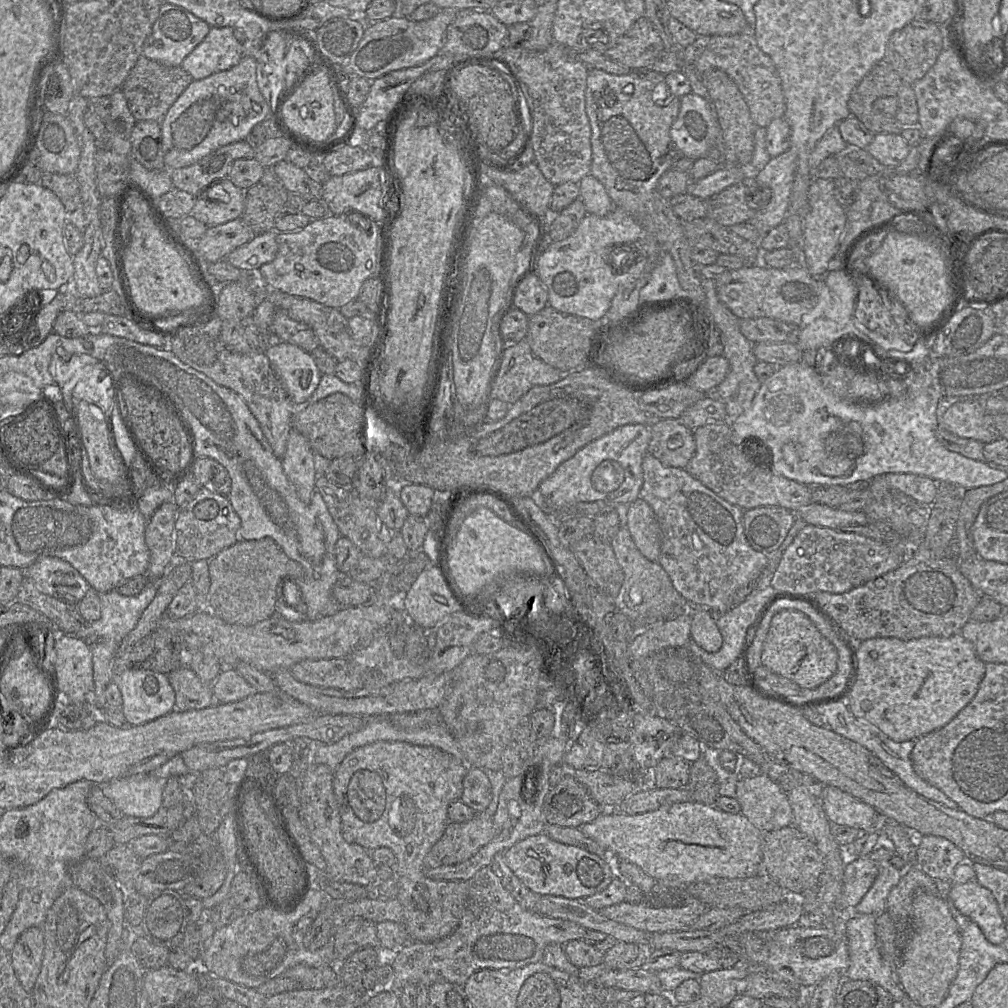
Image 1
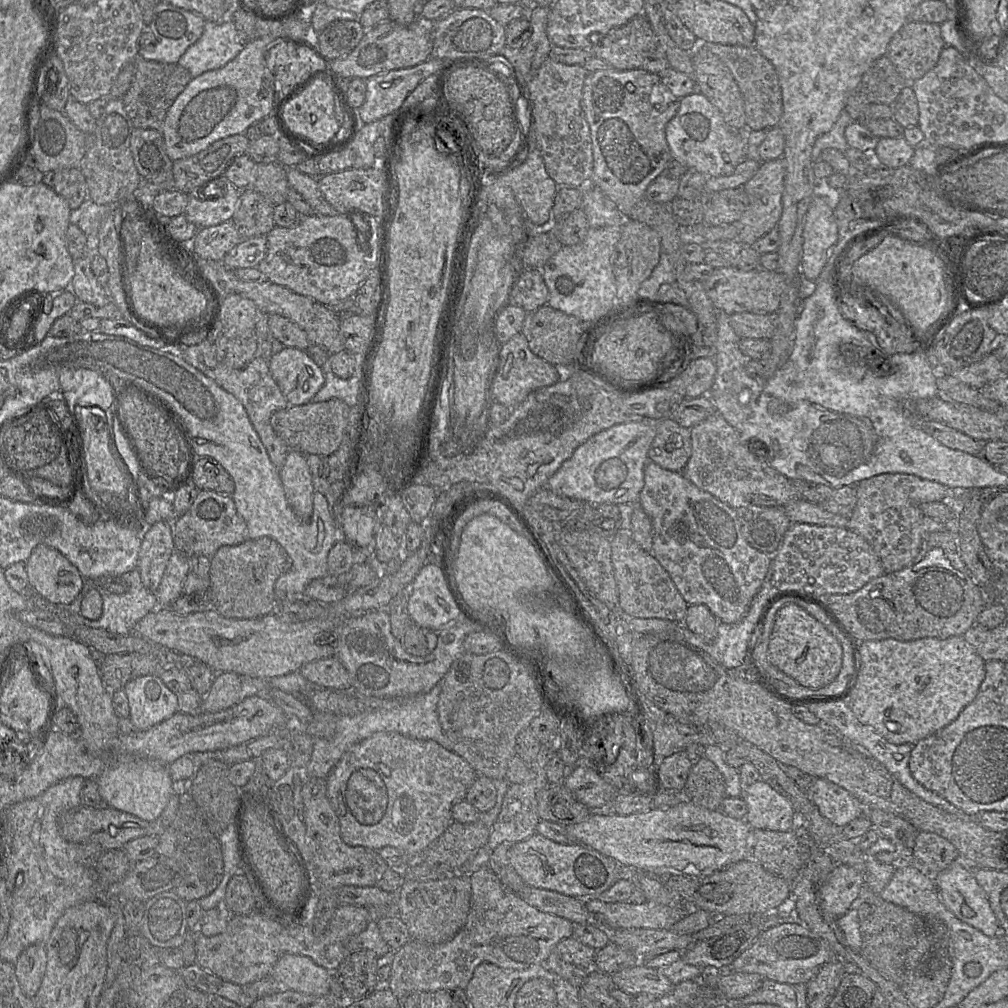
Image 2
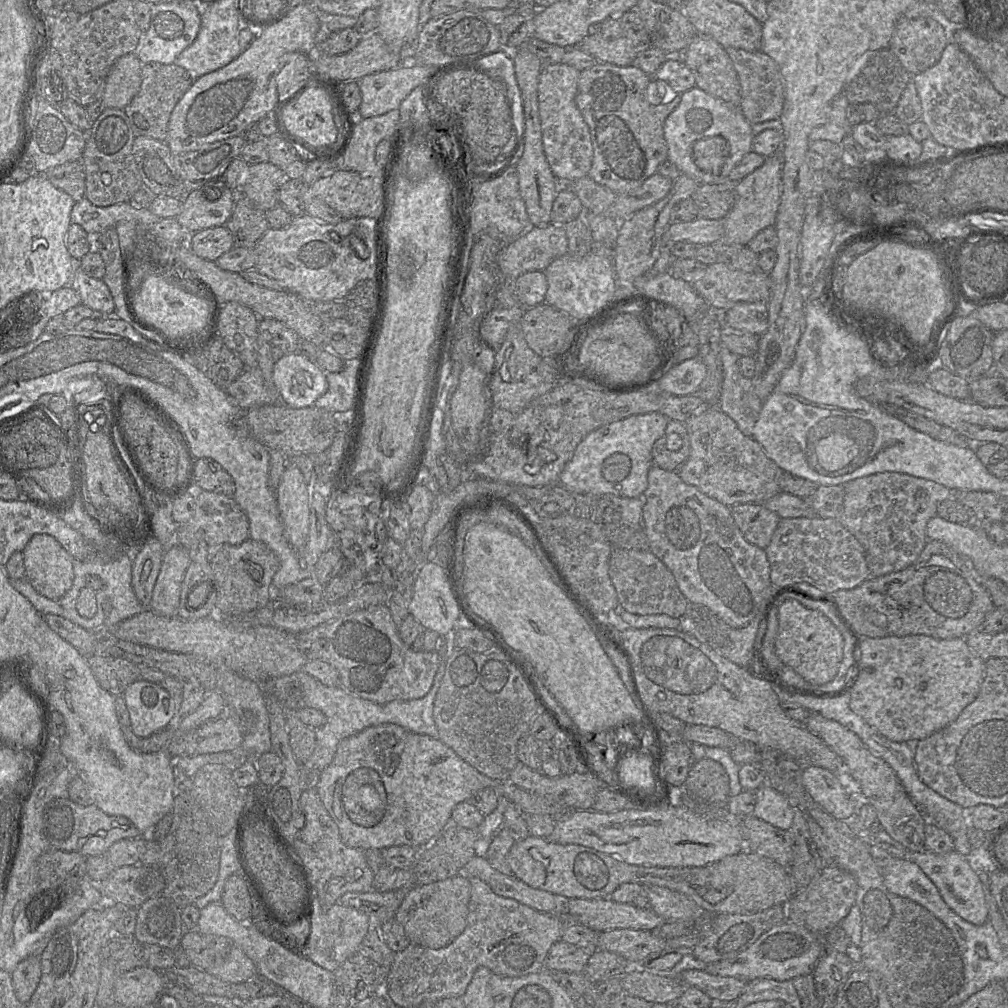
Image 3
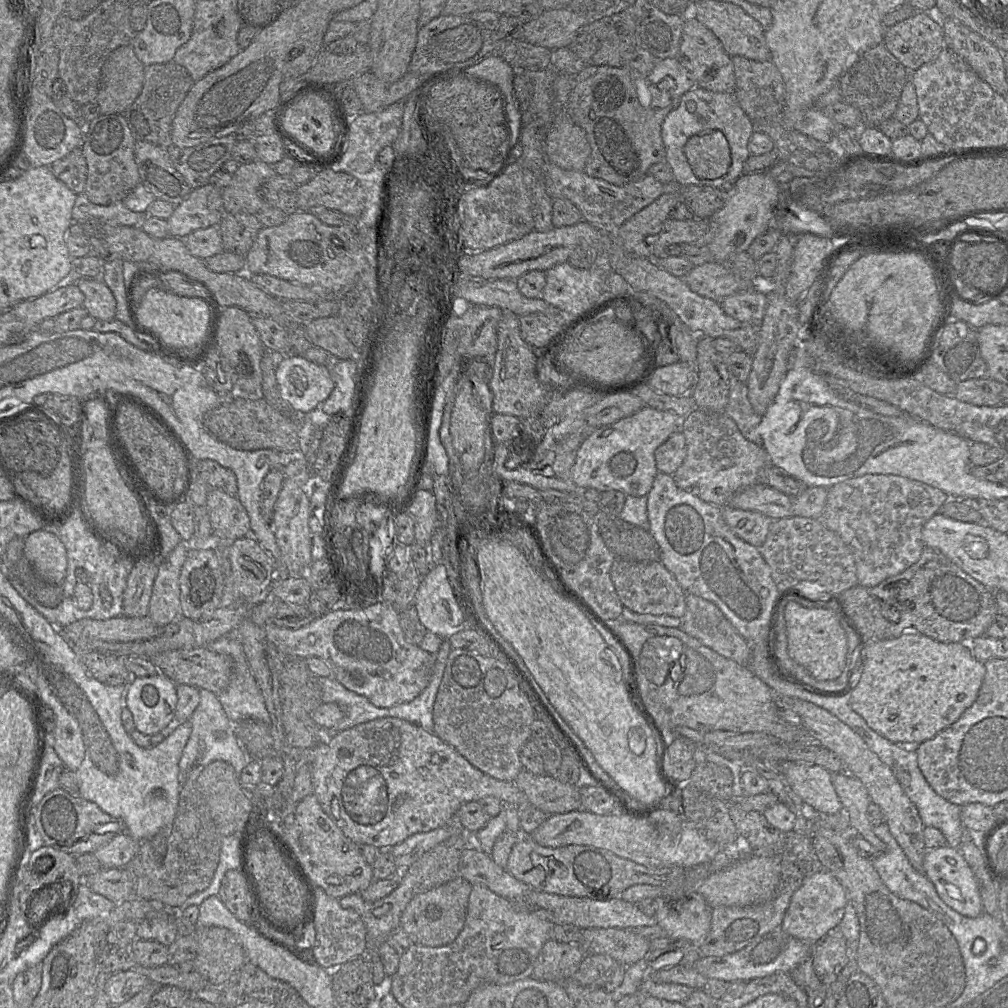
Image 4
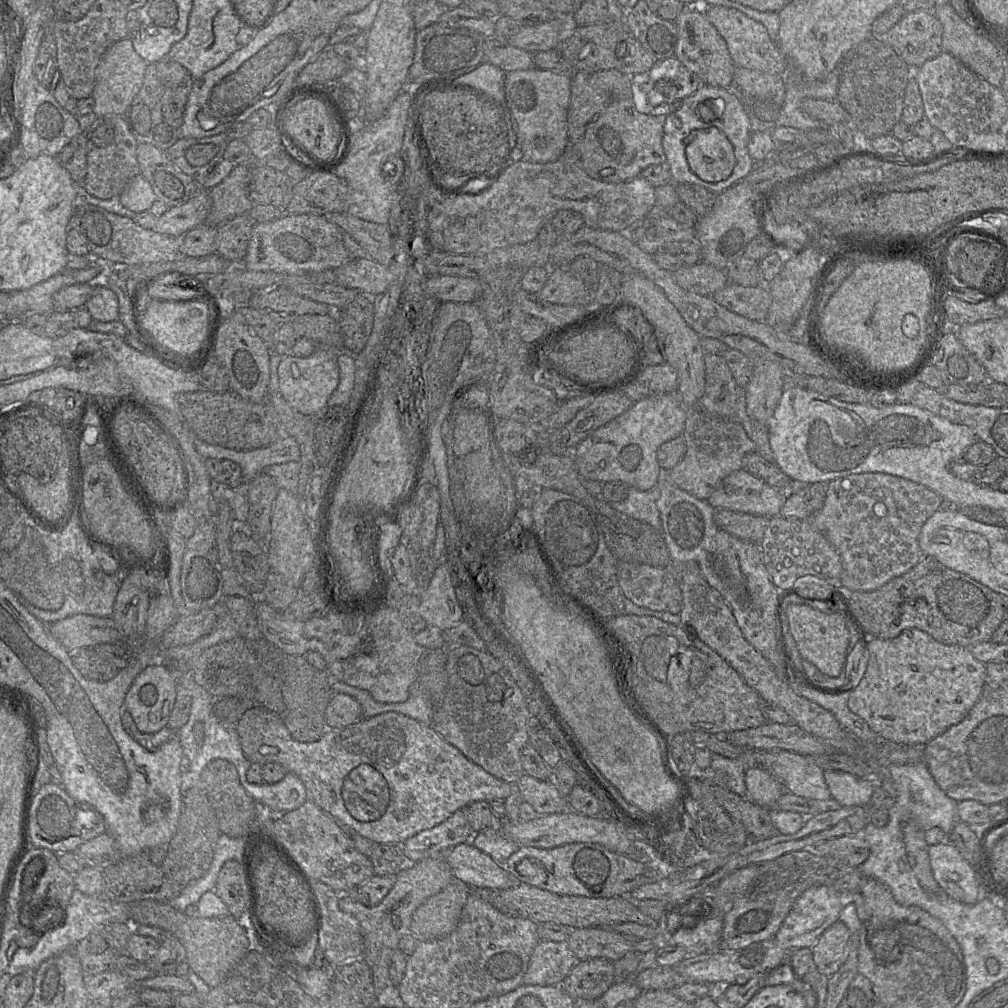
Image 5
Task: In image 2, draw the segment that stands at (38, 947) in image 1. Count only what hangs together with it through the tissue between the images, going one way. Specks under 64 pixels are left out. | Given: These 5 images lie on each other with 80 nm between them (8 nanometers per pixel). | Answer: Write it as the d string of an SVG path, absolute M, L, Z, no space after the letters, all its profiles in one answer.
M31 945L18 957L14 971L24 994L33 998L37 993L46 970L45 945Z

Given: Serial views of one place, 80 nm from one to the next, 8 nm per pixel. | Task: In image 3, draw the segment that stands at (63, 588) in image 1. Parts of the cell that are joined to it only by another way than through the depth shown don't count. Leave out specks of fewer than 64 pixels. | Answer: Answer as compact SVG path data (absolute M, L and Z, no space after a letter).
M35 534L23 550L25 578L42 596L58 601L72 587L73 557L48 534Z

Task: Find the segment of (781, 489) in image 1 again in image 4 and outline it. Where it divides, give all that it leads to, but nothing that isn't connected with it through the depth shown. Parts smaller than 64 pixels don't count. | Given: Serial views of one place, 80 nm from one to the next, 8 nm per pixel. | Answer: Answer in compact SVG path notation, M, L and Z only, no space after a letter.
M697 408L683 417L682 432L687 454L672 476L680 489L695 494L709 504L728 506L737 491L758 483L759 470L772 463L764 447L746 439L735 421L724 412Z

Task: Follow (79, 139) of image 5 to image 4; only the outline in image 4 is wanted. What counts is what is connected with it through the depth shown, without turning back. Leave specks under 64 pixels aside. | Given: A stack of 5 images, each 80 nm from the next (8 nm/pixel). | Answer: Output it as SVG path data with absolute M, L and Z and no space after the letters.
M82 146L49 166L52 174L75 194L83 193L87 179L87 164Z

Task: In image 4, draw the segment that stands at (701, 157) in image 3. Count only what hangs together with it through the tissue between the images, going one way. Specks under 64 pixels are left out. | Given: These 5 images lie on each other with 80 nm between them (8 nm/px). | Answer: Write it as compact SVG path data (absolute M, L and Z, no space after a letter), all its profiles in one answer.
M719 130L692 136L685 146L691 171L706 181L723 177L731 166L731 149Z

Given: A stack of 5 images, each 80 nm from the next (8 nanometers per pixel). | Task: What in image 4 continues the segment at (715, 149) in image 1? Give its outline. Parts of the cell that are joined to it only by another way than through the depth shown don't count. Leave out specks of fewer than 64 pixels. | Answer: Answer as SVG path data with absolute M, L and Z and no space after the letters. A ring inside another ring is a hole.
M699 86L689 90L681 96L679 106L666 116L662 124L662 140L666 148L666 160L672 167L675 180L682 185L728 189L745 173L744 165L750 156L748 143L753 132L752 120L741 108L733 93L713 92ZM715 130L721 131L729 142L731 166L723 177L706 181L691 171L685 146L692 136L707 134Z

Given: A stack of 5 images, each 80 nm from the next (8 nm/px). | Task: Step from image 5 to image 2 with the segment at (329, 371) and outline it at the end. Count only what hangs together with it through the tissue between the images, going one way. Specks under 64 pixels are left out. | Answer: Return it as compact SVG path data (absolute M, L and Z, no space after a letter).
M284 347L268 360L272 378L290 406L311 402L324 384L324 371L306 353Z

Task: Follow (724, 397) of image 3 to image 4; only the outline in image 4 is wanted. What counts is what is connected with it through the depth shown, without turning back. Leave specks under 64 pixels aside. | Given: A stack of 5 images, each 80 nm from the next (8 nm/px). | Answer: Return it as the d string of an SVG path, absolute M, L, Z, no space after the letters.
M729 373L729 397L724 413L732 418L742 435L749 441L763 446L763 440L759 434L759 424L762 416L757 414L748 399L748 388L745 382L741 382Z

